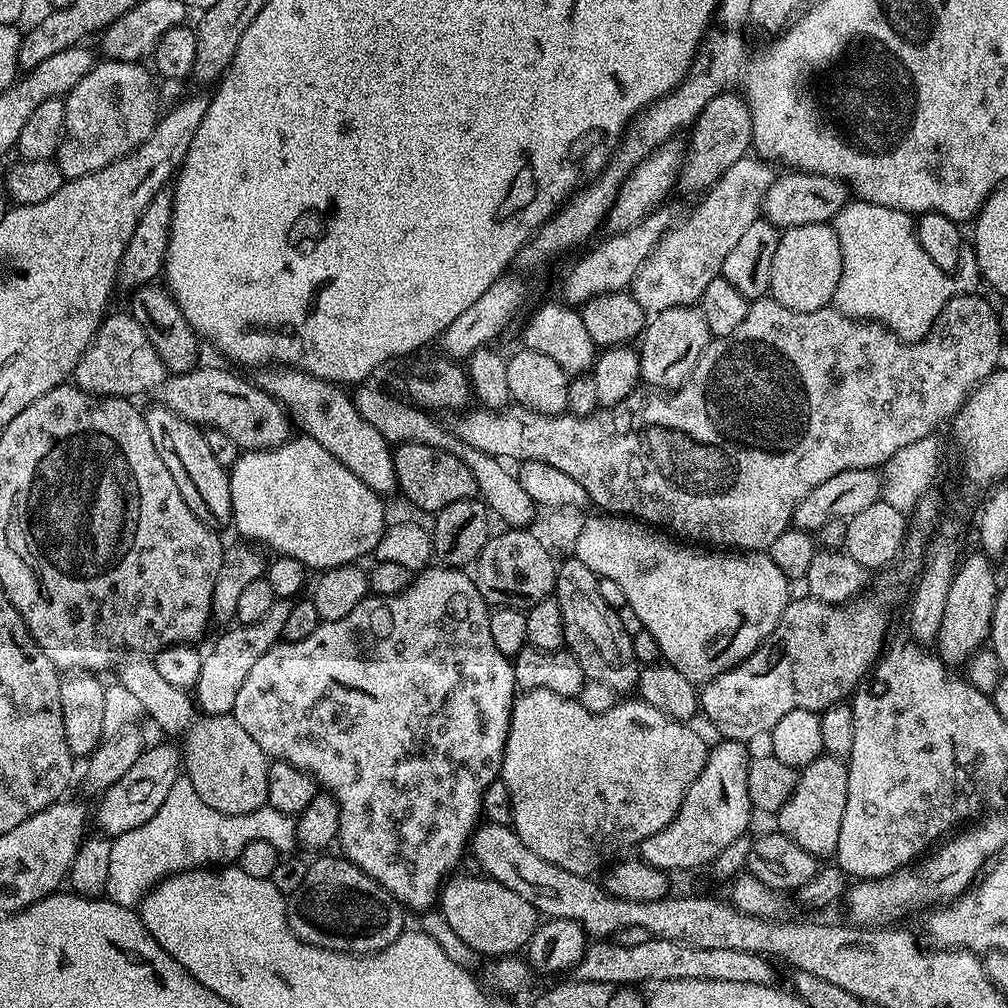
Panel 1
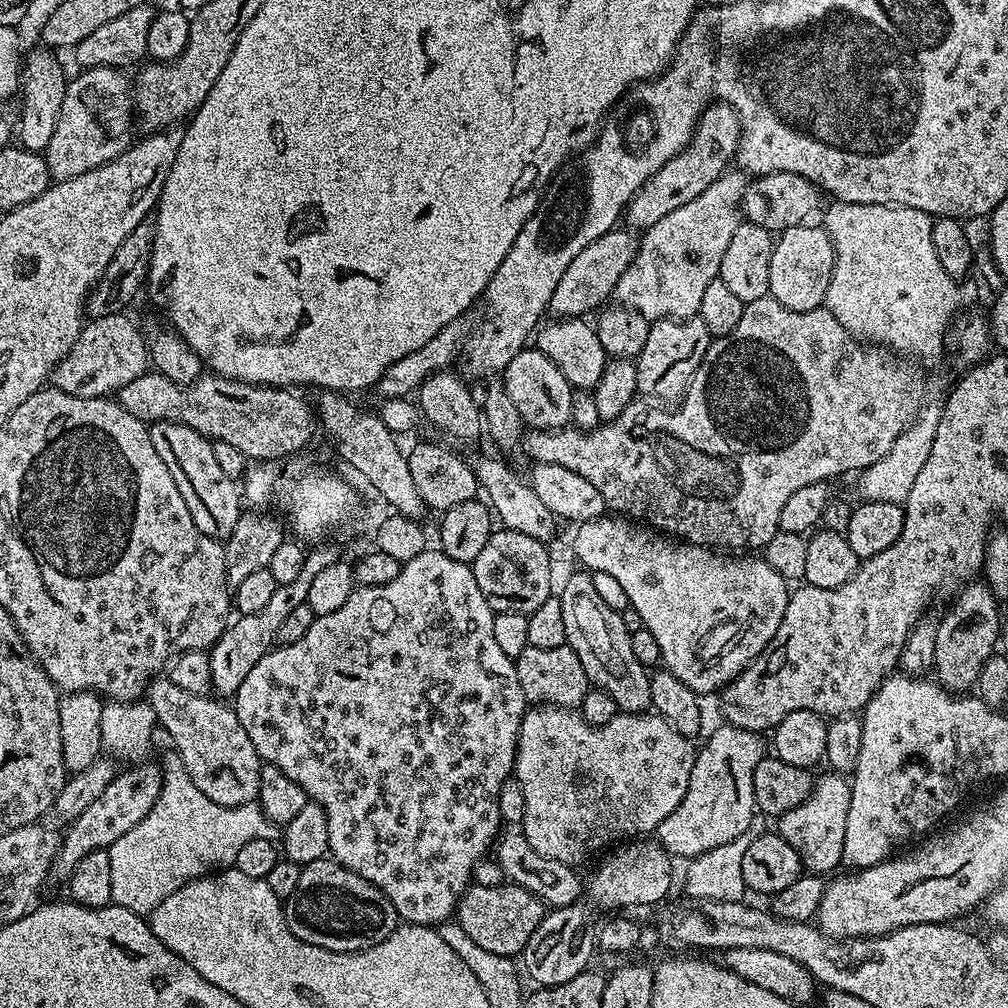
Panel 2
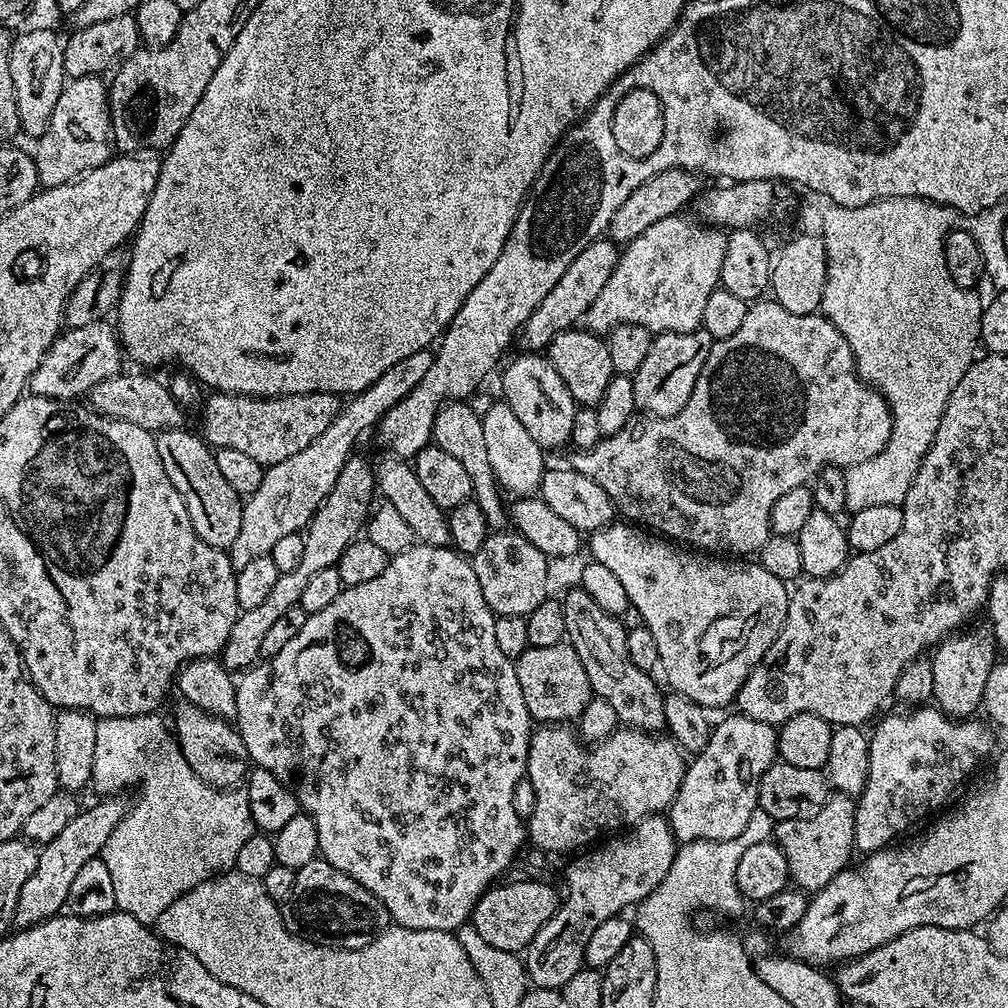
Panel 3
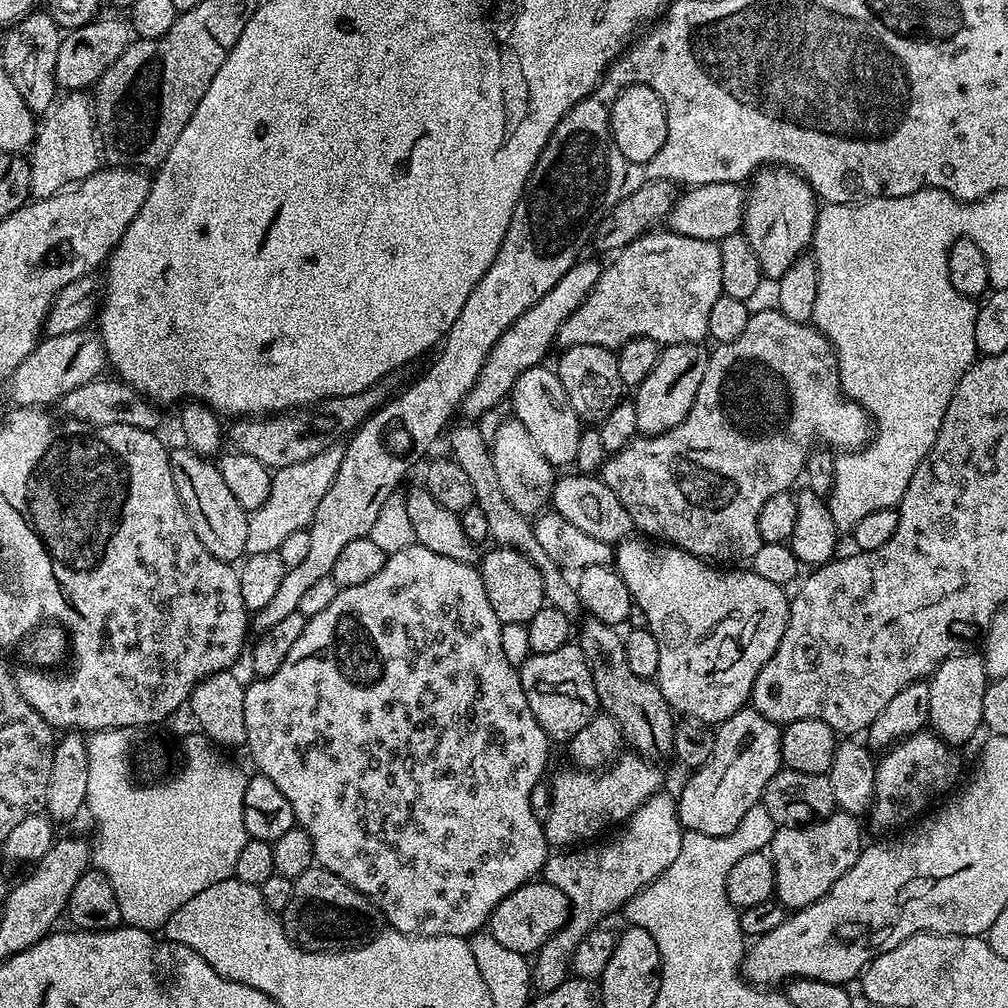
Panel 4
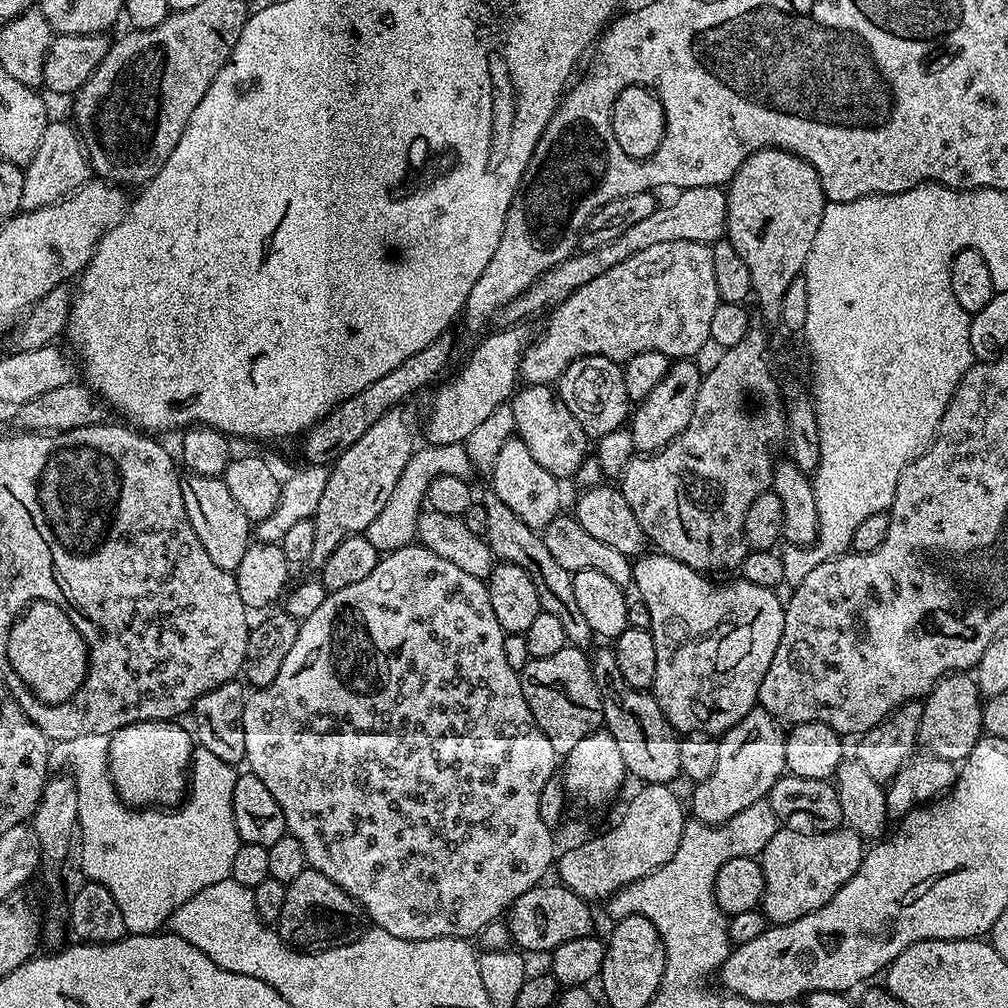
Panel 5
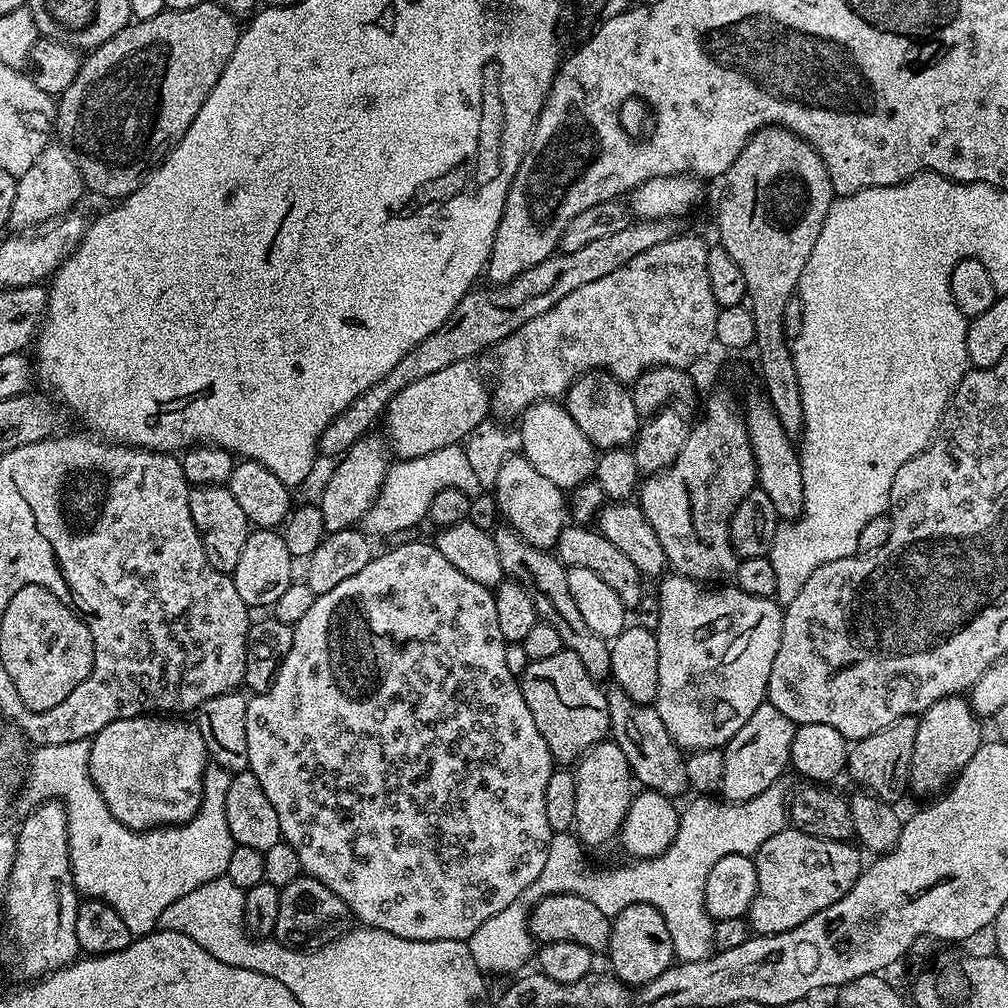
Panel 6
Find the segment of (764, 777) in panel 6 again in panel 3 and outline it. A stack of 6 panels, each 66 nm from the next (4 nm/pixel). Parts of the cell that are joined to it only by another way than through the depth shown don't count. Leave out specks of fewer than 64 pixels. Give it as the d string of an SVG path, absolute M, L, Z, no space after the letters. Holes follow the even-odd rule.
M733 714L717 723L712 730L712 737L702 750L691 757L690 763L684 769L682 786L674 798L671 808L667 809L666 819L671 824L672 832L677 841L690 840L729 840L738 838L742 830L746 830L746 822L750 822L752 812L758 806L758 786L762 774L768 767L777 763L776 751L777 729L766 722L758 722L749 716Z

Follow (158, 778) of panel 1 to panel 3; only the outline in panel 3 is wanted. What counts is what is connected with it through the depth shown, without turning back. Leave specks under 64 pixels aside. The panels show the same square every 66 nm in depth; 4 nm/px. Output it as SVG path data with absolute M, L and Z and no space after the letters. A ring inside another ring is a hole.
M100 798L93 808L77 811L76 816L66 822L66 827L61 830L49 844L39 849L34 874L26 878L22 886L22 894L18 894L18 906L14 921L17 929L33 928L43 920L49 920L63 909L67 902L70 886L77 877L78 870L99 857L106 846L106 838L114 834L118 822L126 815L126 804L120 798Z

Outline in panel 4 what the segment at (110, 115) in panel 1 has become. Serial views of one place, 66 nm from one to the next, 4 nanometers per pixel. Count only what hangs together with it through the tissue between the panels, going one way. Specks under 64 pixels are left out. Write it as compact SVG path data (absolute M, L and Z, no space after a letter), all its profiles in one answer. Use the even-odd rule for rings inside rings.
M83 91L68 92L39 121L36 138L30 149L30 193L35 199L48 200L60 192L94 175L102 164L102 148L98 143L94 104Z

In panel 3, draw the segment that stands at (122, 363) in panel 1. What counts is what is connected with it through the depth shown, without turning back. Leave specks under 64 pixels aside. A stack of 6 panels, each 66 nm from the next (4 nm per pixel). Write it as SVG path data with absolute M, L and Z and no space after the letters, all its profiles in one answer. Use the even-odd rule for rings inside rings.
M107 319L90 322L90 326L68 328L61 331L55 342L48 347L48 353L38 362L38 370L28 380L27 391L34 396L51 400L67 400L76 402L87 397L88 392L98 386L98 382L106 382L111 376L121 375L120 356L122 345L120 337Z

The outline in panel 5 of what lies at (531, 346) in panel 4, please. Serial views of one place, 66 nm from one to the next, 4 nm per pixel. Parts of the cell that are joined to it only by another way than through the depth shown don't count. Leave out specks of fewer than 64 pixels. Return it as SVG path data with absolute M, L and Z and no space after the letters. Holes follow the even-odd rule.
M506 326L502 332L489 331L484 341L472 352L472 357L456 372L449 384L444 384L432 396L432 409L428 412L428 425L422 432L428 435L428 444L464 444L499 410L511 401L518 388L518 377L522 372L524 352L530 343L530 335L524 326Z

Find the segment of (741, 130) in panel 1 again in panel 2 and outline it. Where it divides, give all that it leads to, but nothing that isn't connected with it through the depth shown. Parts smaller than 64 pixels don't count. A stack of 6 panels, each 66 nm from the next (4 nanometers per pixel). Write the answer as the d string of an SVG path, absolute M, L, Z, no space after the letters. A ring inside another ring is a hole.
M713 102L705 108L698 118L692 141L688 143L674 158L652 175L649 180L632 195L632 201L626 209L627 227L632 230L647 230L654 222L666 218L666 214L678 210L678 206L686 206L686 202L694 202L702 190L710 190L710 186L719 176L729 171L735 161L736 151L740 149L740 119L730 105Z

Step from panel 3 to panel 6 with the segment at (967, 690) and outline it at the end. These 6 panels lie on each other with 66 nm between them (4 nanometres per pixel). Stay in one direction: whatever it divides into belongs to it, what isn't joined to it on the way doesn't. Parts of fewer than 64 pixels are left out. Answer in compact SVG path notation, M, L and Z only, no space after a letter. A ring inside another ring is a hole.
M963 695L947 696L934 702L918 719L918 735L914 737L914 754L910 773L911 791L924 798L943 793L960 775L966 762L978 754L982 743L980 724L971 703Z

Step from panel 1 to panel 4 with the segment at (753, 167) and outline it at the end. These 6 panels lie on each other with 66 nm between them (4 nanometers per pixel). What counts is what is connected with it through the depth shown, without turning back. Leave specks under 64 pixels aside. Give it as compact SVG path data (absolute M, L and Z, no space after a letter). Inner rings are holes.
M653 230L639 236L633 244L619 249L616 261L601 271L594 290L562 322L555 343L569 348L575 344L602 346L619 350L622 345L639 336L650 338L662 346L670 344L699 344L708 336L710 310L722 294L722 254L720 245L714 240L686 238L677 232Z

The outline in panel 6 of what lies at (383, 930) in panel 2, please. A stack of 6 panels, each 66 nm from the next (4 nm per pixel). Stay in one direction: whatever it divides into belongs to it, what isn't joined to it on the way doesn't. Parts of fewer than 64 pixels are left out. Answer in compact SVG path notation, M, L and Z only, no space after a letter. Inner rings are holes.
M302 874L280 889L278 922L274 936L288 948L315 950L343 936L349 931L353 920L352 911L342 902L342 898L338 898L338 894L334 894L334 890L322 886L322 882L312 876Z

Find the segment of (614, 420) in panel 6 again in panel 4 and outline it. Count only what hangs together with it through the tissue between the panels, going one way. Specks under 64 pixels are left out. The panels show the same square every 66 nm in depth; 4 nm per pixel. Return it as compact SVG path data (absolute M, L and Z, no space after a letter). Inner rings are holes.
M575 344L561 351L560 361L554 364L554 371L570 398L570 406L578 413L581 421L588 426L603 424L608 415L622 402L620 396L626 386L618 374L617 353L611 348Z

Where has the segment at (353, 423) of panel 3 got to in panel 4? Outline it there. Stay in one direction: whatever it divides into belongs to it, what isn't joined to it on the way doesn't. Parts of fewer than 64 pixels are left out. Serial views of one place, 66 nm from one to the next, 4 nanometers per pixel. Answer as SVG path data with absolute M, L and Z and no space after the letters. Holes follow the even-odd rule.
M331 444L322 454L310 458L306 462L294 462L294 466L277 468L272 472L270 498L257 512L251 513L246 526L246 553L266 554L279 552L282 541L289 534L303 532L314 518L314 510L318 510L318 502L330 490L330 482L334 482L334 474L338 474L338 466L342 466L343 447Z

